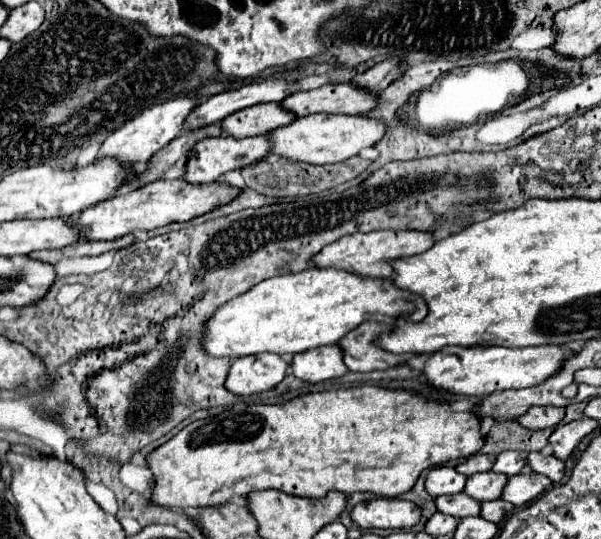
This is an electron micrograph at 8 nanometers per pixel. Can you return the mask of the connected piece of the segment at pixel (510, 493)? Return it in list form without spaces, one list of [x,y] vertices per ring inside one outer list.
[[[523,471],[521,475],[509,477],[507,487],[503,491],[503,499],[513,503],[515,507],[523,507],[535,501],[539,495],[543,495],[551,487],[553,483],[545,475],[539,475],[535,471]]]

